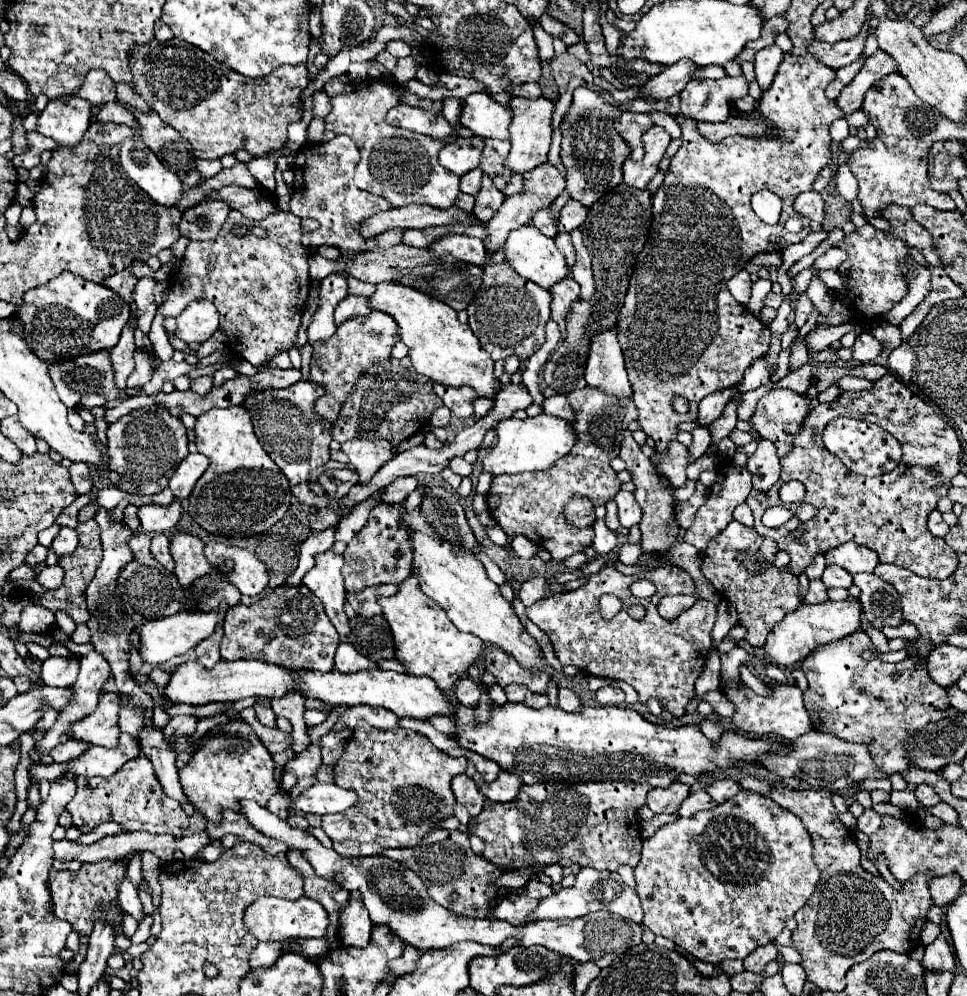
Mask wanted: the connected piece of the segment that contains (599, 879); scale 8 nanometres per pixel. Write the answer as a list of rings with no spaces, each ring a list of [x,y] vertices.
[[[581,868],[575,880],[575,886],[571,888],[561,888],[557,894],[551,894],[543,898],[537,906],[537,910],[529,916],[531,922],[535,920],[559,920],[559,918],[581,918],[593,910],[607,910],[613,914],[619,914],[621,918],[629,922],[641,922],[643,912],[639,904],[639,896],[625,886],[621,876],[617,872],[609,870],[595,870],[595,868]]]

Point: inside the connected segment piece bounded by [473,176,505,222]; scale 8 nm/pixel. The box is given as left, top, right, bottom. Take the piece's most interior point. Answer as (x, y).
(489, 200)

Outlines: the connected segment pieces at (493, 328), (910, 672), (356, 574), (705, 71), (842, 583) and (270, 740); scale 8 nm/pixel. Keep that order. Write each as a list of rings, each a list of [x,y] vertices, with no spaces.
[[[489,260],[483,268],[483,284],[479,288],[479,294],[467,308],[469,326],[493,360],[517,354],[523,366],[525,360],[545,342],[545,324],[549,320],[551,294],[535,282],[519,276],[509,260],[503,260],[501,264]]]
[[[863,632],[819,646],[805,658],[801,670],[809,682],[803,700],[813,728],[849,742],[867,744],[875,762],[887,774],[903,772],[911,766],[911,752],[905,740],[911,742],[915,732],[929,722],[943,720],[949,710],[947,690],[927,678],[925,666],[915,666],[911,658],[899,664],[881,662],[873,652],[869,636]]]
[[[419,486],[419,490],[411,492],[405,502],[403,502],[403,510],[397,508],[395,504],[377,504],[371,514],[369,514],[369,522],[365,524],[365,528],[353,536],[353,540],[347,544],[345,548],[345,590],[347,592],[361,592],[369,586],[379,586],[379,584],[401,584],[409,574],[411,574],[411,562],[413,562],[413,538],[411,538],[411,530],[407,526],[407,522],[403,520],[405,514],[409,514],[411,510],[415,510],[421,504],[421,496],[423,496],[423,486]]]
[[[705,66],[699,70],[699,74],[695,74],[697,80],[701,80],[701,78],[723,78],[723,76],[727,76],[723,66]]]
[[[827,566],[821,580],[827,586],[827,590],[829,588],[851,588],[853,586],[853,576],[839,566]]]
[[[253,708],[241,710],[241,718],[255,730],[255,734],[259,736],[259,740],[263,742],[263,746],[275,758],[275,764],[277,766],[283,766],[285,762],[289,762],[289,760],[293,760],[297,756],[293,752],[293,736],[281,732],[279,728],[267,728],[267,726],[263,726],[255,718],[255,710]]]

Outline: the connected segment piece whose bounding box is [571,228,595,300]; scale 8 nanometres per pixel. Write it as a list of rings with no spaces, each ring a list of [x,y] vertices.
[[[579,228],[571,232],[571,240],[573,240],[575,252],[577,252],[577,262],[571,268],[571,276],[581,286],[581,298],[589,300],[595,294],[595,282],[593,282],[593,270],[591,270],[591,256],[589,256],[589,252],[587,252],[583,240],[581,240],[581,230]]]

